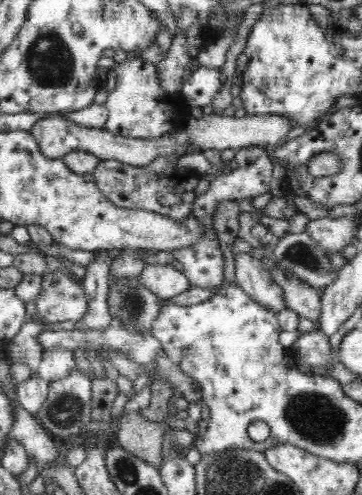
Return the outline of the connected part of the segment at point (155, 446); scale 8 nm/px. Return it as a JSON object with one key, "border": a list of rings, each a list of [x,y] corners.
{"border":[[[123,412],[119,417],[115,443],[129,453],[146,460],[154,468],[162,466],[163,430],[168,424],[144,419],[140,412]]]}

